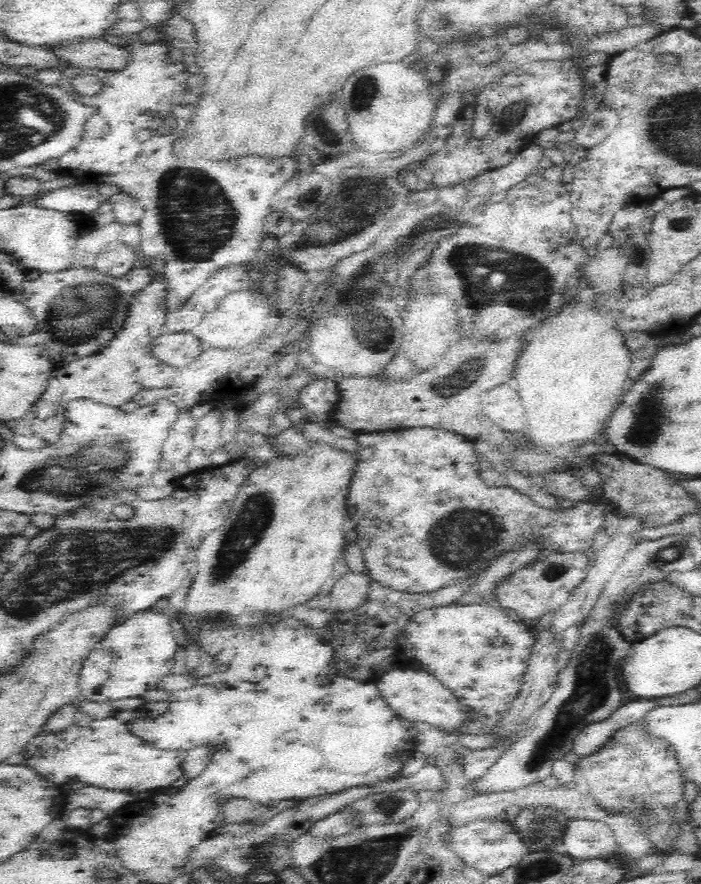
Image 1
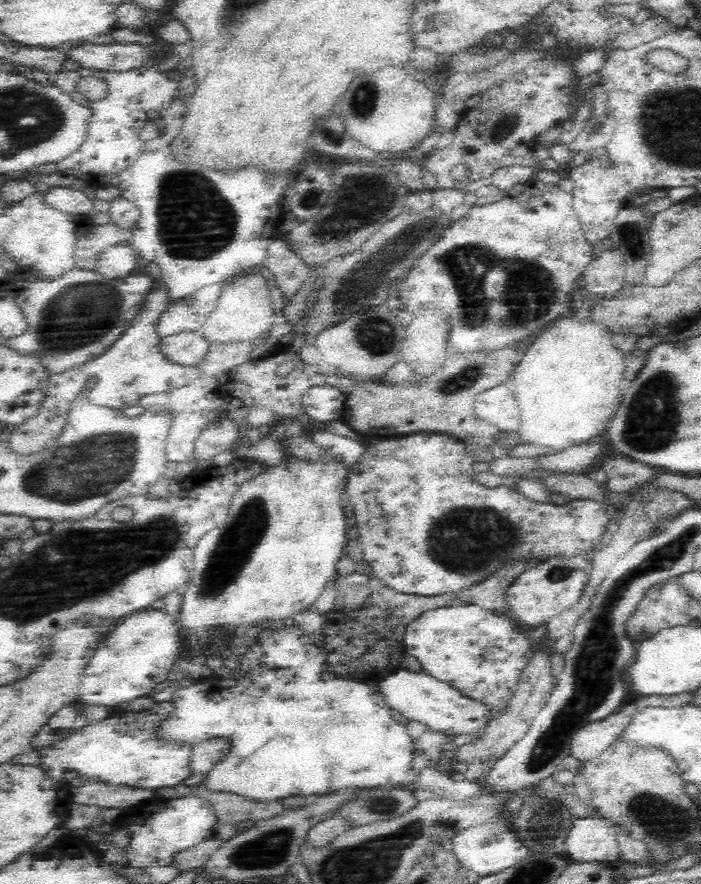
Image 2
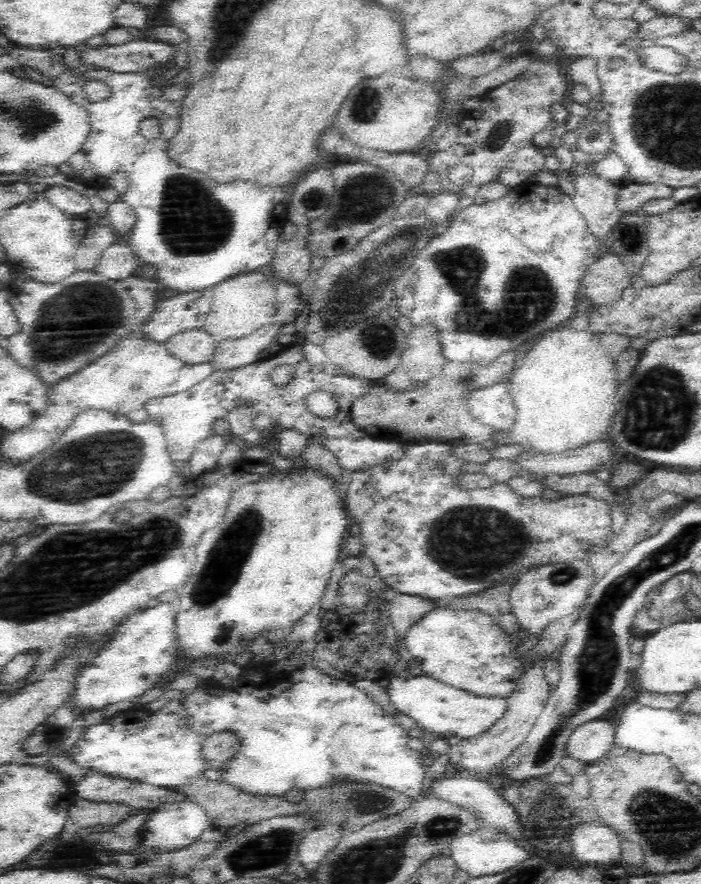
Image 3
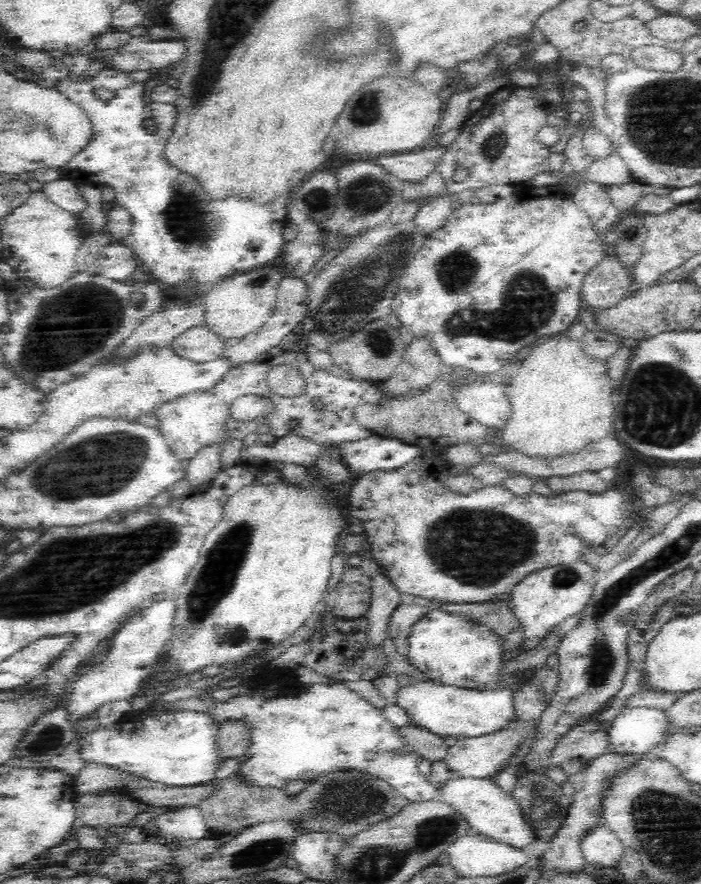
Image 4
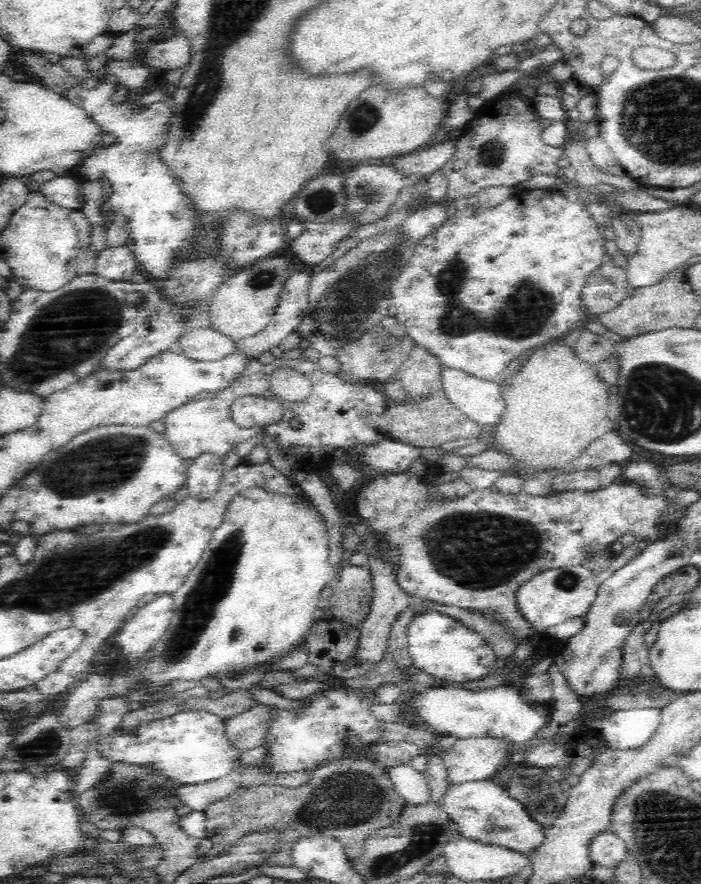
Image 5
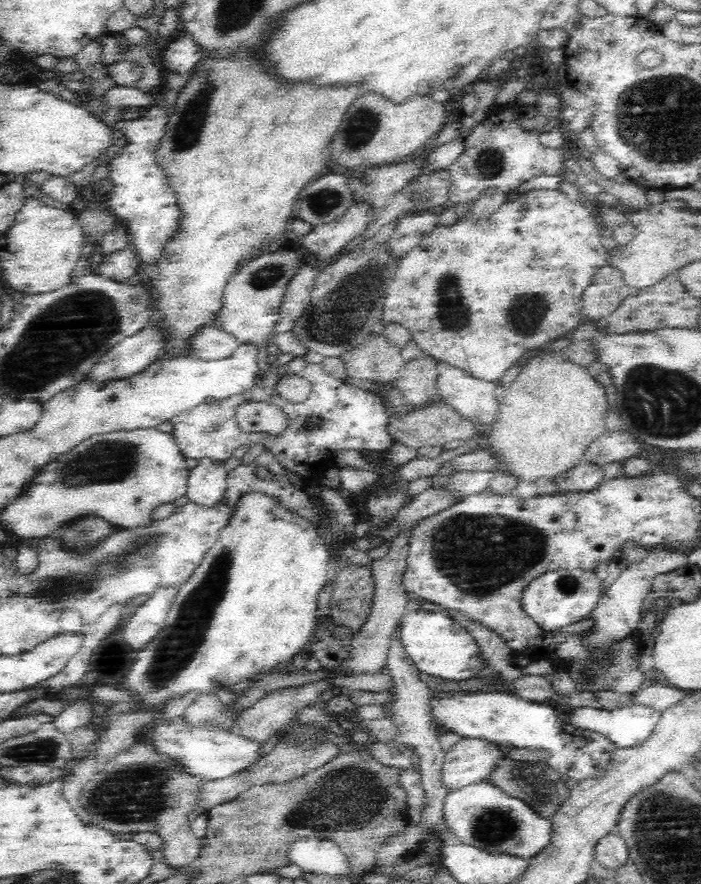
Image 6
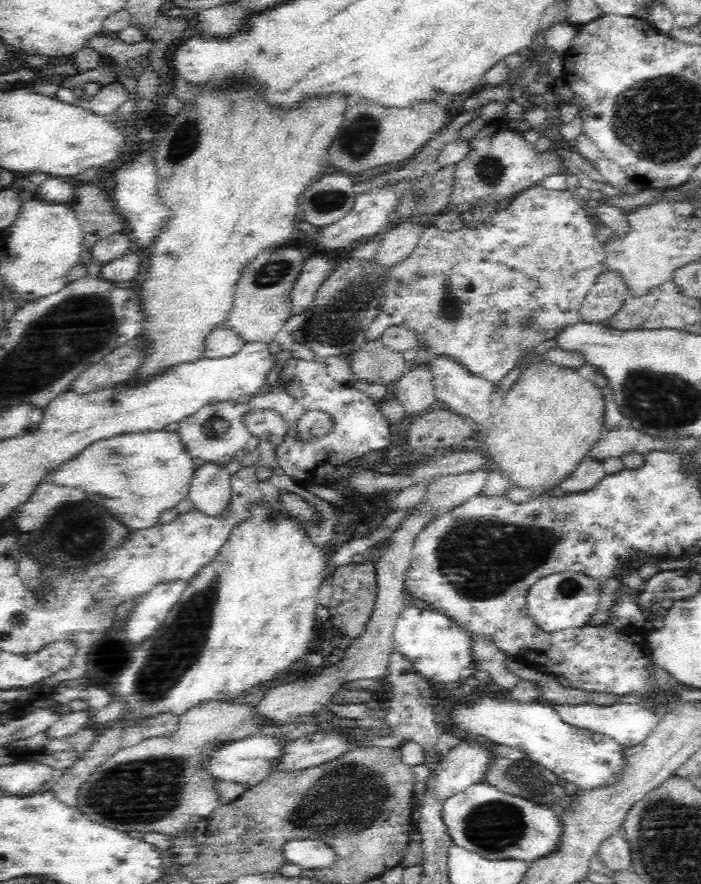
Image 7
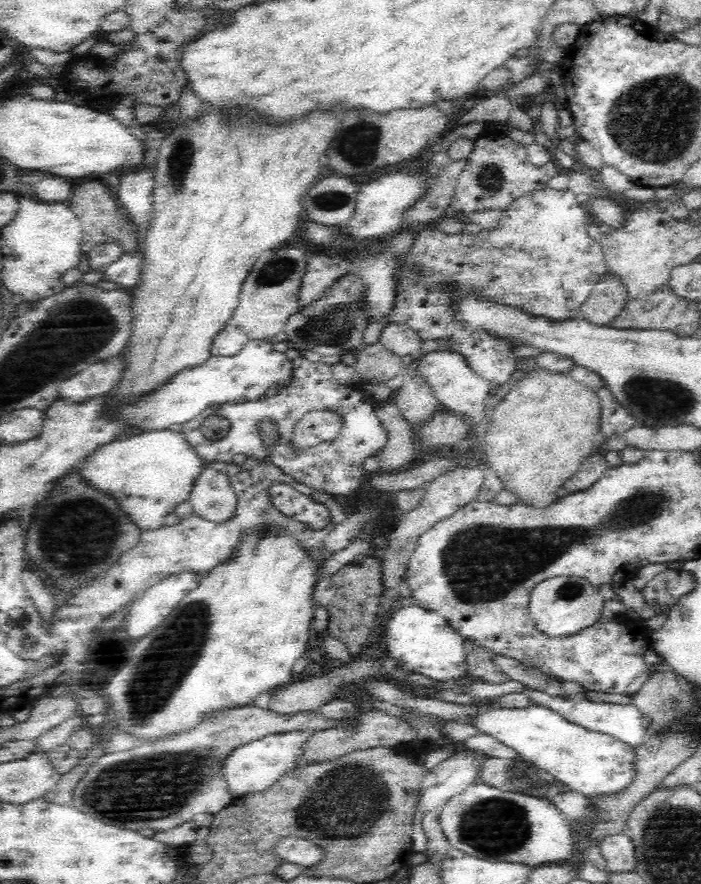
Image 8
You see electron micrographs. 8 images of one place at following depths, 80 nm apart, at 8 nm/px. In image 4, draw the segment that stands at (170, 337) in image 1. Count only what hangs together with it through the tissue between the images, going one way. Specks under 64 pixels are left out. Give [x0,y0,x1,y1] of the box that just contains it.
[171,325,224,362]

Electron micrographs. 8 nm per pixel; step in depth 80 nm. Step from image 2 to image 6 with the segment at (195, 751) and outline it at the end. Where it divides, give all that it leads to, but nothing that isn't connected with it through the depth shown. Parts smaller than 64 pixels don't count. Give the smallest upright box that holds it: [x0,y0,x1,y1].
[230,680,331,744]

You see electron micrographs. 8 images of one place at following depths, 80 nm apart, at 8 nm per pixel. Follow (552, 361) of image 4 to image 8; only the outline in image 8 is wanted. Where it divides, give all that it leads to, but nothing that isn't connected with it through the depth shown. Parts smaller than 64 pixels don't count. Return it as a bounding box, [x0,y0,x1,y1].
[479,367,602,505]

